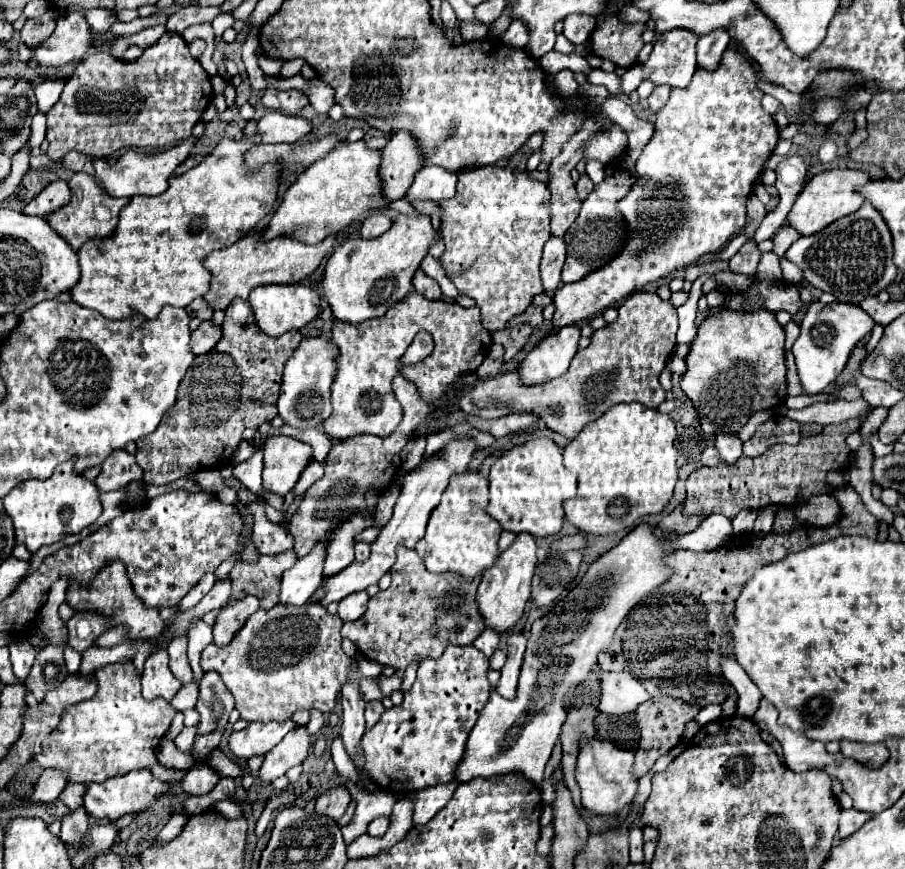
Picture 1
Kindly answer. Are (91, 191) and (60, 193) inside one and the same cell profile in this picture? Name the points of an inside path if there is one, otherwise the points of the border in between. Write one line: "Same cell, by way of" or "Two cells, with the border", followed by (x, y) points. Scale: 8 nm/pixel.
Two cells, with the border (46, 218), (48, 215), (51, 215), (53, 212), (59, 211), (62, 207), (65, 207), (68, 203), (70, 203), (72, 192), (69, 186), (69, 182)

